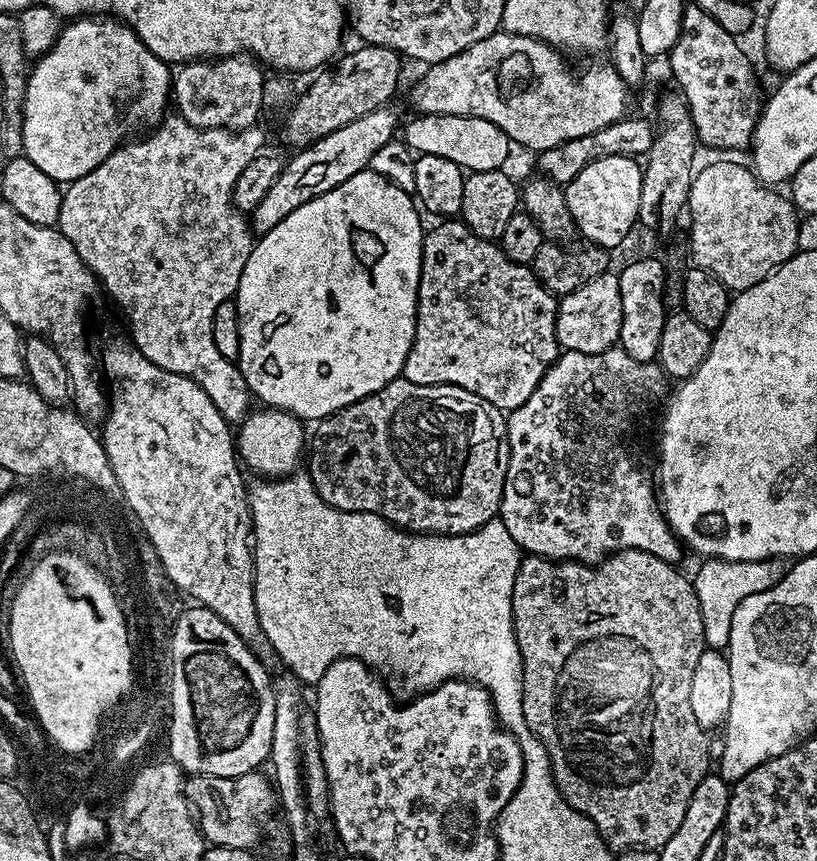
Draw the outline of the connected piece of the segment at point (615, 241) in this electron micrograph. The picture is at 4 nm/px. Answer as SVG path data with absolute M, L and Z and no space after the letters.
M600 156L594 162L590 162L587 164L582 170L578 170L578 174L570 181L570 183L563 185L564 197L566 198L566 206L570 206L570 218L574 218L574 222L576 223L577 233L581 237L584 236L589 245L599 246L604 250L613 250L612 248L616 248L620 243L623 242L624 239L627 238L628 235L632 232L632 227L637 227L638 221L640 219L640 203L642 202L642 174L644 173L641 161L639 159L630 157L630 156Z

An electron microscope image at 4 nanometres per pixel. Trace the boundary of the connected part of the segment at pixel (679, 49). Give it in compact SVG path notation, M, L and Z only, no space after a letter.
M693 6L685 7L682 30L666 57L666 63L672 67L673 78L681 84L679 87L690 106L690 114L696 127L697 141L703 147L705 144L708 148L747 149L752 143L756 122L760 118L762 95L760 96L760 88L756 85L756 72L752 69L747 54L740 49L740 43L737 37L724 30L706 11Z

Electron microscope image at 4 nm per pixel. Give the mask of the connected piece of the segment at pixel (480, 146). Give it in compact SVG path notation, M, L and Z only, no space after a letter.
M426 116L415 117L408 125L403 125L402 140L413 153L425 156L438 154L438 158L450 158L459 168L468 172L481 172L482 170L503 169L508 160L510 141L508 135L494 122L486 122L486 118L473 116Z

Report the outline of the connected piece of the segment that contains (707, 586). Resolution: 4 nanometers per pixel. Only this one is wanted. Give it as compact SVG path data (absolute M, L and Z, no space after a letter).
M705 559L704 564L694 575L698 606L702 610L702 630L707 647L724 650L730 638L730 622L734 618L734 610L742 602L742 598L750 598L750 594L762 594L762 590L770 590L786 571L783 559L755 560L754 562L734 562L733 560Z

